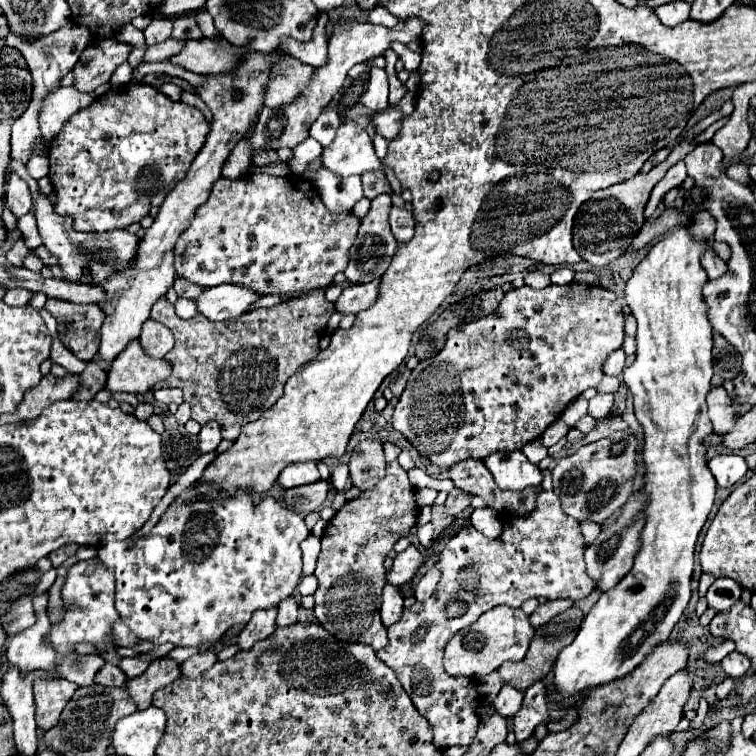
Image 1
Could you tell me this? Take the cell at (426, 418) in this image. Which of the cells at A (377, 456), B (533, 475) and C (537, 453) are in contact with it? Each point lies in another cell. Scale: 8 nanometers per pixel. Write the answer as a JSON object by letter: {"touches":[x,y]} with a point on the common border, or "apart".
{"A":"apart","B":{"touches":[502,449]},"C":{"touches":[529,441]}}

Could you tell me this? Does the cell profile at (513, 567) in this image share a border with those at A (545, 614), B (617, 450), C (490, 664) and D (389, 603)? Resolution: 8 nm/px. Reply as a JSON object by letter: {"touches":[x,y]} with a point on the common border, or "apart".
{"A":{"touches":[562,598]},"B":{"touches":[563,508]},"C":{"touches":[464,629]},"D":{"touches":[397,621]}}

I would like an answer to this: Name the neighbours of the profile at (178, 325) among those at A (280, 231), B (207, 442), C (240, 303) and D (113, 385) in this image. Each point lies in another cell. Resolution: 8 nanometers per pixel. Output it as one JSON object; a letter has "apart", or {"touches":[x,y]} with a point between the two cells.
{"A":{"touches":[306,291]},"B":{"touches":[218,424]},"C":{"touches":[222,320]},"D":{"touches":[170,368]}}

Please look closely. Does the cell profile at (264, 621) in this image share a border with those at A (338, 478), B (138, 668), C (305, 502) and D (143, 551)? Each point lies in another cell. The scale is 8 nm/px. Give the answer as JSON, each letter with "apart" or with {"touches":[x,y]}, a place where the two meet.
{"A":"apart","B":"apart","C":"apart","D":{"touches":[259,609]}}

